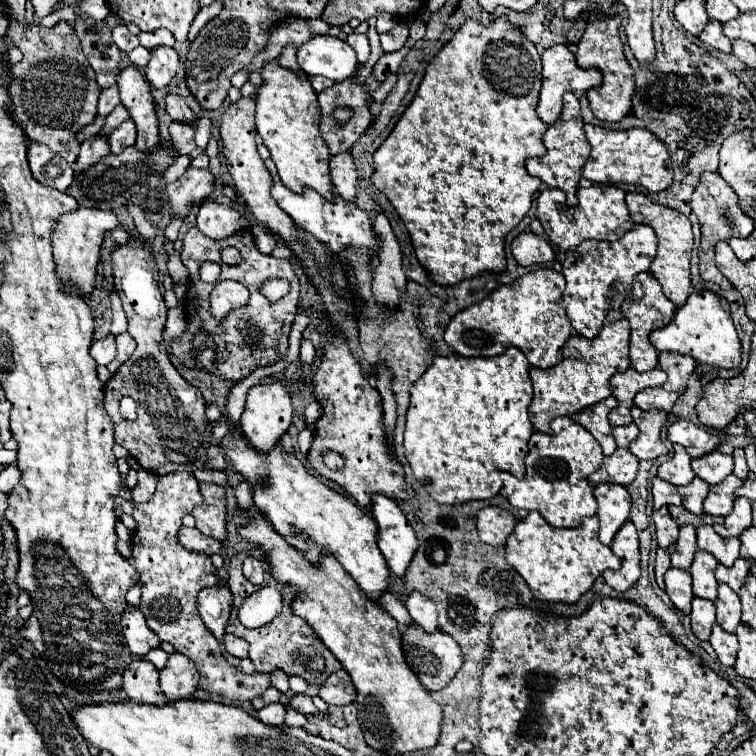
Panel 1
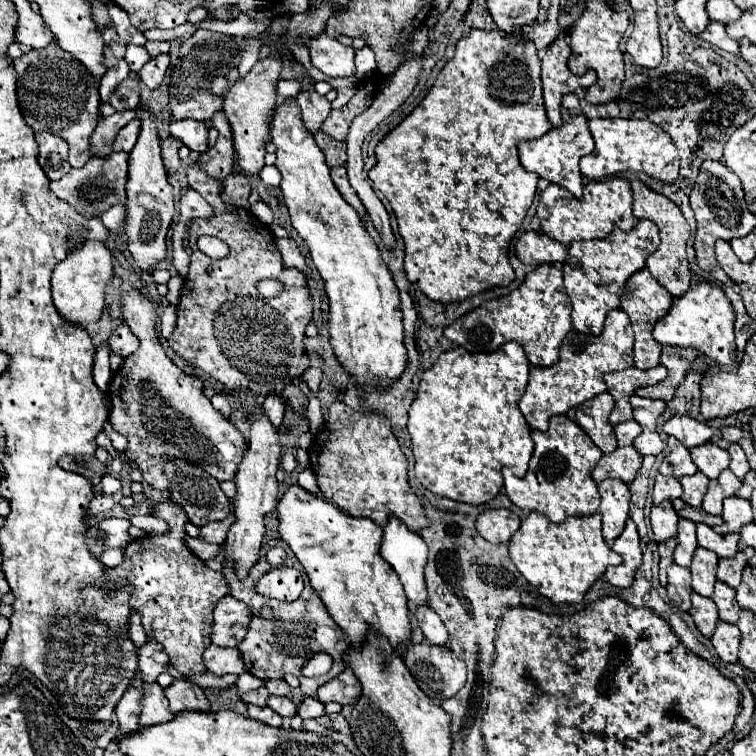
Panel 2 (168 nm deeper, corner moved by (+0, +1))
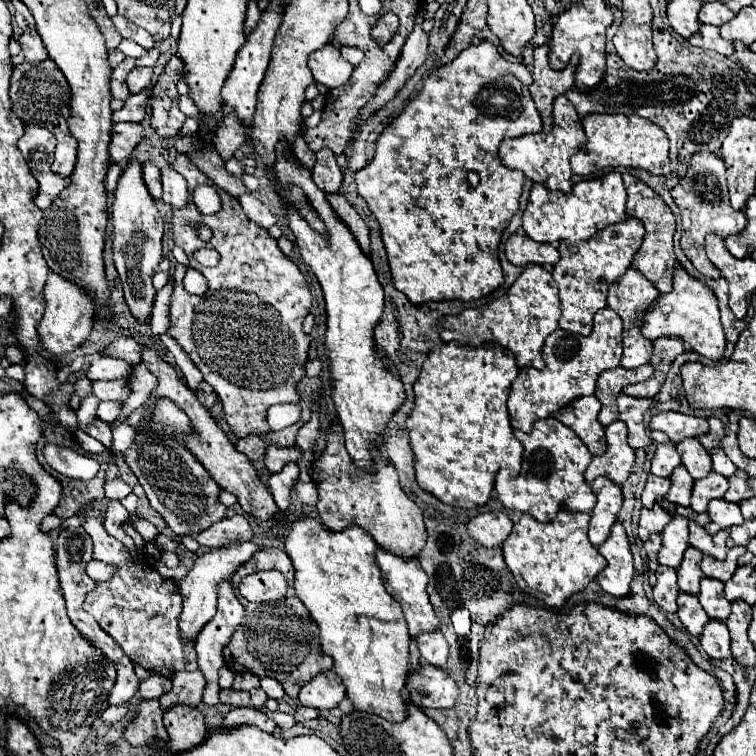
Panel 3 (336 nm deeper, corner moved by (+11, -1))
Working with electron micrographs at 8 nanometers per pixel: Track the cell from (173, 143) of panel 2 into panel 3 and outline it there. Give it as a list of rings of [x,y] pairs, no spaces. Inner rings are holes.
[[[154,162],[144,164],[142,168],[142,180],[152,196],[152,200],[162,200],[162,182],[160,182],[160,168]]]

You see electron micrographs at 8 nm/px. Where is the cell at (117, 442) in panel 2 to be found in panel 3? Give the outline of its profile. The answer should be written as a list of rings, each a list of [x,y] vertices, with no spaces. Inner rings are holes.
[[[94,418],[90,424],[88,424],[88,428],[86,428],[86,432],[92,436],[92,438],[96,438],[96,440],[100,440],[104,446],[110,446],[110,442],[112,442],[112,432],[110,432],[110,424],[106,424],[106,422],[102,422],[100,418]]]

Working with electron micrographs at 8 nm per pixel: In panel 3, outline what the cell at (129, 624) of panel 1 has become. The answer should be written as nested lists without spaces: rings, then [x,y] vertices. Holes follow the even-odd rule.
[[[152,674],[148,680],[140,682],[140,696],[142,696],[144,700],[160,698],[160,696],[166,694],[168,690],[172,690],[172,682],[170,682],[170,678],[164,678],[164,676]]]

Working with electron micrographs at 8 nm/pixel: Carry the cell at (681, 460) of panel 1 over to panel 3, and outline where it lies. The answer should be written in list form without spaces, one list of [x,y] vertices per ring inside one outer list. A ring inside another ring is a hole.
[[[668,440],[666,444],[658,444],[658,446],[656,446],[656,454],[654,454],[654,458],[652,458],[652,468],[650,468],[650,472],[652,472],[654,476],[664,476],[664,478],[668,478],[676,466],[680,466],[680,456],[678,456],[678,452],[676,452],[676,446],[674,446],[670,440]]]

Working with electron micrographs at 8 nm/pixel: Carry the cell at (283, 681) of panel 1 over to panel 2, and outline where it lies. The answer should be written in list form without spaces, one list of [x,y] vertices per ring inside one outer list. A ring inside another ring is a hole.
[[[267,680],[265,686],[271,694],[277,694],[277,696],[289,696],[289,690],[291,690],[291,686],[285,680]]]

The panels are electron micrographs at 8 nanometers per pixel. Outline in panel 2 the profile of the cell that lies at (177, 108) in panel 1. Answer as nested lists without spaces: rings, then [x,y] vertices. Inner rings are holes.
[[[173,120],[169,132],[179,138],[191,152],[207,152],[207,126],[193,120]]]

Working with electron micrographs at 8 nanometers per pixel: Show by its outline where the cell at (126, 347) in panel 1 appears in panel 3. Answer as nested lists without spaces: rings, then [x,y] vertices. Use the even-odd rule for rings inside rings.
[[[116,338],[108,348],[106,348],[106,354],[110,358],[122,358],[126,360],[128,364],[138,364],[142,360],[142,354],[140,354],[142,346],[134,340],[134,338]]]

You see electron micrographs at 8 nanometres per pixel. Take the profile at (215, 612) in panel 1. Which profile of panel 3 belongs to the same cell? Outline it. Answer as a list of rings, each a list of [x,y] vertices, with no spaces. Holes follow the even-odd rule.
[[[224,580],[220,582],[220,588],[218,588],[218,612],[216,616],[202,628],[202,632],[198,634],[198,640],[196,640],[196,654],[198,654],[198,668],[200,672],[204,674],[206,678],[206,686],[204,686],[204,696],[202,696],[202,702],[206,706],[216,706],[220,700],[218,700],[218,670],[224,666],[224,656],[222,656],[222,650],[224,646],[228,644],[230,636],[234,634],[236,626],[240,624],[244,616],[244,606],[238,602],[236,594],[234,594],[234,588],[232,588],[232,582],[230,580]]]

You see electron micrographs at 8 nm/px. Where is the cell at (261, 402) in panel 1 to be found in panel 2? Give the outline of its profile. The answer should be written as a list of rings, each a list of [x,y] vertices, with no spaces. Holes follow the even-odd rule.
[[[255,406],[251,414],[251,434],[249,434],[249,450],[243,454],[243,460],[239,464],[239,470],[235,474],[235,486],[237,494],[233,498],[233,516],[235,522],[229,530],[227,536],[227,558],[237,562],[237,576],[245,578],[247,570],[259,560],[259,550],[261,550],[261,540],[265,536],[265,524],[263,518],[267,512],[271,512],[277,506],[277,492],[279,492],[279,482],[275,478],[275,472],[279,468],[281,460],[281,432],[275,428],[265,414],[263,406]]]

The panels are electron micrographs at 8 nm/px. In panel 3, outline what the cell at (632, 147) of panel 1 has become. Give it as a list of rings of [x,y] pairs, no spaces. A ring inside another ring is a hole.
[[[588,114],[582,120],[584,132],[588,136],[586,148],[570,158],[573,174],[588,176],[608,168],[642,168],[656,176],[670,174],[670,158],[668,158],[668,136],[654,122],[642,116],[624,116],[624,114]]]

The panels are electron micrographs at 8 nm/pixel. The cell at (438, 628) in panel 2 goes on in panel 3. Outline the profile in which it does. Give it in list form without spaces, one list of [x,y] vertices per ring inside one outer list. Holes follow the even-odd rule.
[[[440,632],[434,634],[420,634],[418,642],[418,650],[422,654],[422,660],[426,660],[428,664],[436,666],[436,668],[444,668],[446,666],[446,658],[448,658],[448,642],[444,640],[444,636]]]

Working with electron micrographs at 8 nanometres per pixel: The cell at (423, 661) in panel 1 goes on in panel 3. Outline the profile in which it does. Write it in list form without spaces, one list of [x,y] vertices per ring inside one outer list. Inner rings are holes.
[[[420,666],[414,674],[408,676],[410,700],[420,708],[452,708],[458,700],[456,682],[436,666]]]

